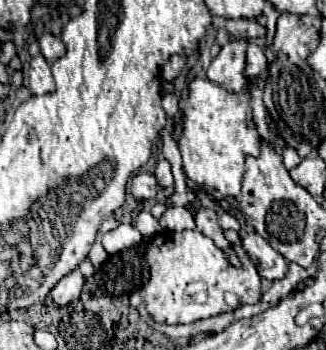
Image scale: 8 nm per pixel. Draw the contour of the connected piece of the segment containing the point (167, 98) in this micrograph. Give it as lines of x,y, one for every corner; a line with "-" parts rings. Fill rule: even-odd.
162,93
162,107
168,117
174,117
178,113
178,95
176,93

